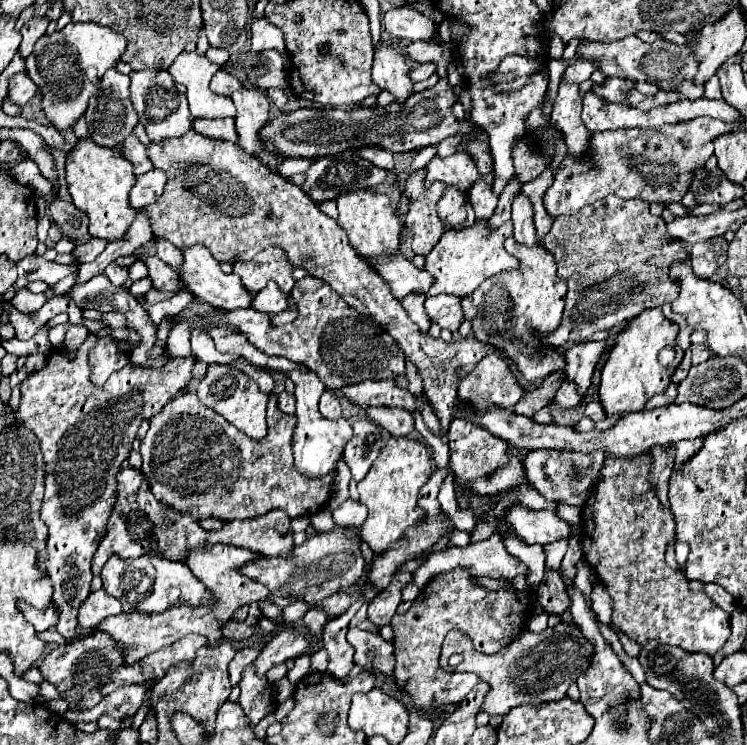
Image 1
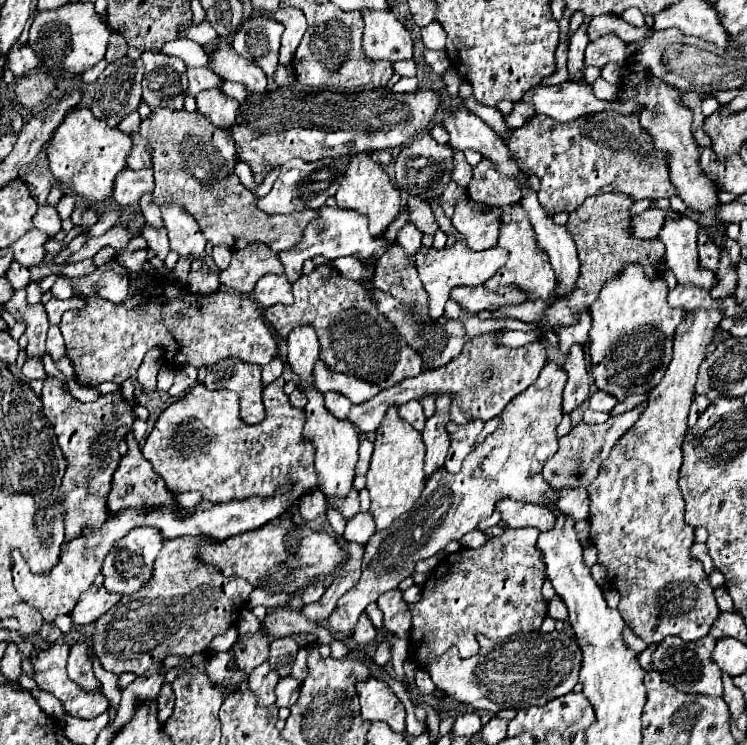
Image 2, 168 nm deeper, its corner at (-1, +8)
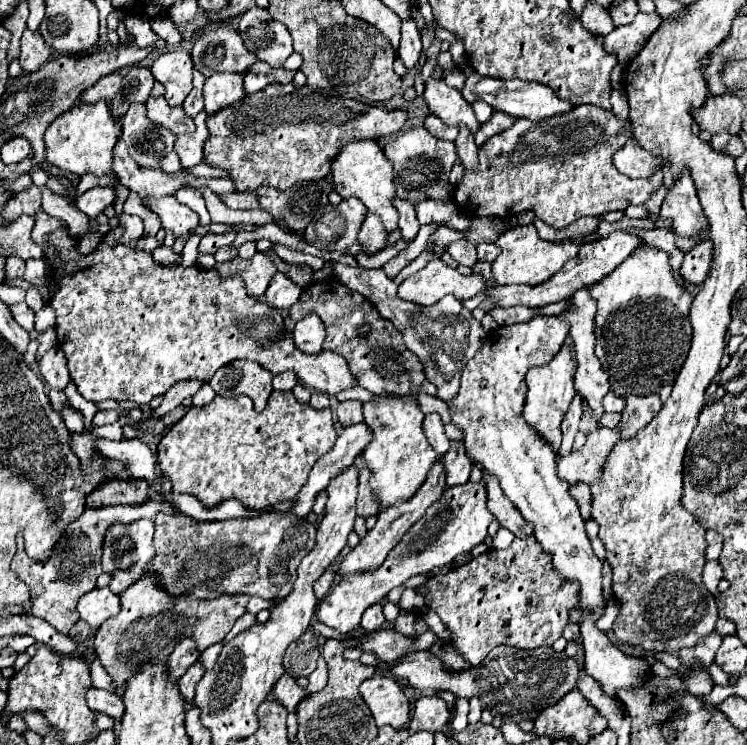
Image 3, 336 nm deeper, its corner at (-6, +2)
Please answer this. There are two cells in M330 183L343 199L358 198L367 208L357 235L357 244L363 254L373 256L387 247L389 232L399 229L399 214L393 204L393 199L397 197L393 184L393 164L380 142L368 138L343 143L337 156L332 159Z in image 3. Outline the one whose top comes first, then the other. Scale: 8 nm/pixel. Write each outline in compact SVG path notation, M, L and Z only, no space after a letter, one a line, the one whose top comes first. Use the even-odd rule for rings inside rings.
M368 138L343 143L337 156L332 159L330 183L343 199L355 197L361 200L367 211L380 216L389 232L399 229L399 214L393 204L393 199L397 197L393 184L393 164L378 140Z
M366 211L357 235L357 244L361 247L363 254L373 256L382 251L387 247L389 237L390 233L386 230L380 216Z

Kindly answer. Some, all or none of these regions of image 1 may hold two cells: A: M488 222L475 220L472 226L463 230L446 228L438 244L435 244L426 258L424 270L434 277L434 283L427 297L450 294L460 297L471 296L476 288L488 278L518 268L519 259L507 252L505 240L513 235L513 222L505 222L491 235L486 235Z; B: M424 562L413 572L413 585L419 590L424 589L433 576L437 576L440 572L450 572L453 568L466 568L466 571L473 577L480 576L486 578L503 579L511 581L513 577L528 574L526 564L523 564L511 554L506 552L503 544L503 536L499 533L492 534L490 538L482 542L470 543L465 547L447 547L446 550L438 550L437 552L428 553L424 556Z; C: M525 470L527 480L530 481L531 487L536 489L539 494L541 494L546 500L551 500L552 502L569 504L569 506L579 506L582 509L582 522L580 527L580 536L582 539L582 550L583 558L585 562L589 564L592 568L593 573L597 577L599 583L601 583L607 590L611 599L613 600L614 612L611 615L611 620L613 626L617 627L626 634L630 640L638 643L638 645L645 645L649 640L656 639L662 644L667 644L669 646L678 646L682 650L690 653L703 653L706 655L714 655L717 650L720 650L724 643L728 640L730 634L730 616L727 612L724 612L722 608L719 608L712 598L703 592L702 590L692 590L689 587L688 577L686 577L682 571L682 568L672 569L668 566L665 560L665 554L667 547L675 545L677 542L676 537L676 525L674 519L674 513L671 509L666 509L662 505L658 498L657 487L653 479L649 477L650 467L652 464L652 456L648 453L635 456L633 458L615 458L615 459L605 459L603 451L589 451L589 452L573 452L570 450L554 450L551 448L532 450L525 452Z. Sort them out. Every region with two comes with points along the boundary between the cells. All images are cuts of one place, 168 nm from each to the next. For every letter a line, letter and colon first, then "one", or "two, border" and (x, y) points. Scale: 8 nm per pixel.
A: one
B: one
C: two, border (605, 459), (601, 467), (599, 479), (582, 507)

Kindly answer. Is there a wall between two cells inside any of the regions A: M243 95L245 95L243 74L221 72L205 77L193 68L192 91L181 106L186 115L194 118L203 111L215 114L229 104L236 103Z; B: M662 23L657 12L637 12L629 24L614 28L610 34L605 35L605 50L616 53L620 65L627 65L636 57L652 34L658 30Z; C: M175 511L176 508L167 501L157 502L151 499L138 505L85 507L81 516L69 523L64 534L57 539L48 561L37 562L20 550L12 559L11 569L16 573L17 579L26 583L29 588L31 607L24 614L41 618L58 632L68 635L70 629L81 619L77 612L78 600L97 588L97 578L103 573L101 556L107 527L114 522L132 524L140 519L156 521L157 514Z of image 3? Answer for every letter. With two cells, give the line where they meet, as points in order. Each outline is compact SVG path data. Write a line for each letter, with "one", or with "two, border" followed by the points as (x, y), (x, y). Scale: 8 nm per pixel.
A: two, border (205, 77), (202, 87), (205, 110)
B: one
C: one

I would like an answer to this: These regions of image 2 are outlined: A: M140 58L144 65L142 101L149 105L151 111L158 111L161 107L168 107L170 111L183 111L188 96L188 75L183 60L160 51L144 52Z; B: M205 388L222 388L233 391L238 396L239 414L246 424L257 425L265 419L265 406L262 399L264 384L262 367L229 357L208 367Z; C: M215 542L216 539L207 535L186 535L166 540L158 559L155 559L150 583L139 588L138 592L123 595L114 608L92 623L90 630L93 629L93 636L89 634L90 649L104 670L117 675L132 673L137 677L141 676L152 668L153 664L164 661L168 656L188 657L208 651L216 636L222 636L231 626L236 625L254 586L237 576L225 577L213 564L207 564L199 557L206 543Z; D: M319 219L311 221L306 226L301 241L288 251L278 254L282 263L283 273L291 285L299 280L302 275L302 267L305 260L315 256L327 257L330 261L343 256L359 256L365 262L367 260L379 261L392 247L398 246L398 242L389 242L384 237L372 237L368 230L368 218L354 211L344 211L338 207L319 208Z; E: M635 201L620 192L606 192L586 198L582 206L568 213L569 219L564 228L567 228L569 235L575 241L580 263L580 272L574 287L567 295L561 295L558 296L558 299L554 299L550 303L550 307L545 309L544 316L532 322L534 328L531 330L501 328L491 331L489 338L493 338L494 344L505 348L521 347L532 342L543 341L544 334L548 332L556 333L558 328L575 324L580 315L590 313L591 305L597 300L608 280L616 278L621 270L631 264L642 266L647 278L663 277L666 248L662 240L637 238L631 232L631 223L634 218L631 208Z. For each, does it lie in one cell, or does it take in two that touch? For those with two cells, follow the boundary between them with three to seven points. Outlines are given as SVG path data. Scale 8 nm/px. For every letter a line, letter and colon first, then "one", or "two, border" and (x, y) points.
A: one
B: one
C: one
D: one
E: one

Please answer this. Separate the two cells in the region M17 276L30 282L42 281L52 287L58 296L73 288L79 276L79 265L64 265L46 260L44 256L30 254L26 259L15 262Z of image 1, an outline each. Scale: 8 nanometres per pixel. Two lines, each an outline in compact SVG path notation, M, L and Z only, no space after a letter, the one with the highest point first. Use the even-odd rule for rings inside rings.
M34 253L26 256L26 259L15 262L15 264L17 276L20 276L20 278L26 278L30 282L40 280L51 287L60 282L65 276L79 271L79 265L51 262L46 260L44 256L36 256Z
M76 271L69 276L65 276L65 278L63 278L60 282L57 282L56 285L52 286L53 292L55 292L58 296L64 295L66 291L75 286L78 276L79 271Z

